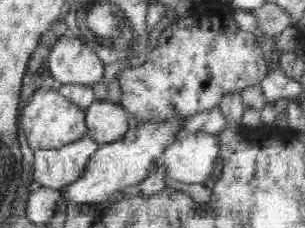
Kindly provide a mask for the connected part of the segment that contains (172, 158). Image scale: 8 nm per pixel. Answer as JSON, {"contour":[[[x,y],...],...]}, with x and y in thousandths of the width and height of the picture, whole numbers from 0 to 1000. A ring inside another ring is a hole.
{"contour":[[[590,575],[521,715],[541,732],[548,781],[603,807],[662,807],[695,763],[718,680],[708,588]]]}

